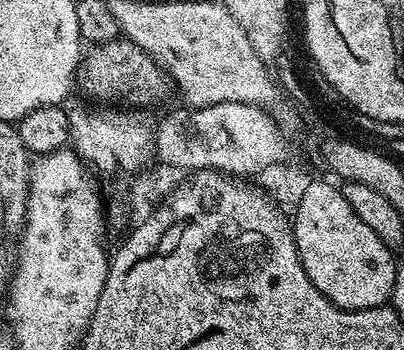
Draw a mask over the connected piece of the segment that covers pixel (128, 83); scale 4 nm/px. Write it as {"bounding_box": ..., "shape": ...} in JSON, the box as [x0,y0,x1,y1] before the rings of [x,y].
{"bounding_box":[78,40,166,108],"shape":[[[117,40],[102,42],[83,55],[78,71],[78,86],[92,98],[132,98],[133,107],[144,108],[164,94],[166,75],[159,64],[133,42]]]}

